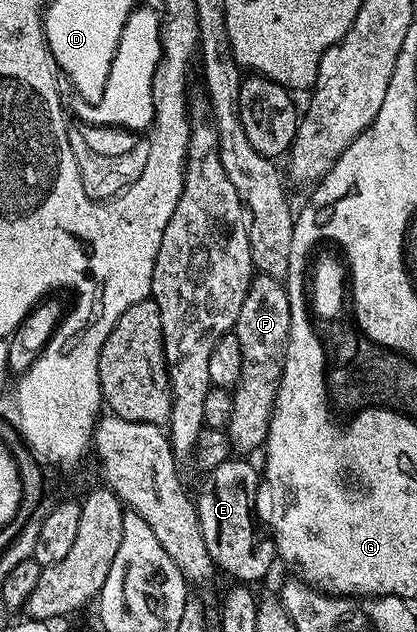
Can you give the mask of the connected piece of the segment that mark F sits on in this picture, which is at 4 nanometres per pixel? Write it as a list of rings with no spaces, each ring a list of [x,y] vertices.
[[[258,273],[248,287],[248,295],[244,295],[244,303],[240,306],[240,315],[236,315],[236,323],[232,332],[240,339],[241,358],[244,365],[240,367],[240,379],[232,390],[232,419],[228,422],[225,432],[230,439],[231,450],[238,455],[250,455],[253,449],[261,450],[266,443],[266,432],[272,419],[272,411],[276,403],[276,395],[280,387],[280,379],[284,371],[284,355],[290,330],[290,310],[285,284],[272,275]]]

